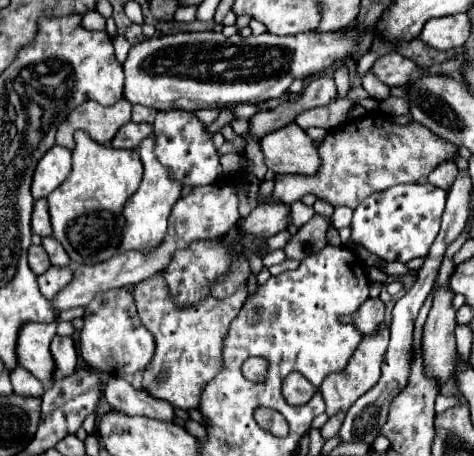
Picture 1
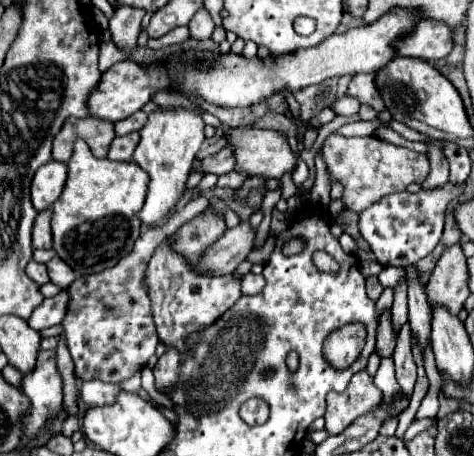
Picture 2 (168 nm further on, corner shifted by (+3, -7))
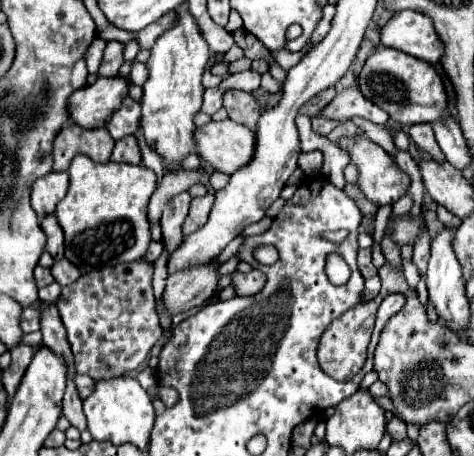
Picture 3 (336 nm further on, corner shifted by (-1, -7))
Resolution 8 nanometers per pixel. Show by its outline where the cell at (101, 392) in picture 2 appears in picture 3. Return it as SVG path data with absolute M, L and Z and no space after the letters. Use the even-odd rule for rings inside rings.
M76 375L76 387L78 387L78 393L82 399L90 397L94 393L94 387L96 387L96 381L88 375Z

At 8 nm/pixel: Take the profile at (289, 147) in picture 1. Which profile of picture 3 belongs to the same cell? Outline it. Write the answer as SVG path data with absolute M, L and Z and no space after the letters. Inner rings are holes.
M230 119L222 123L210 121L196 129L196 143L196 151L206 165L232 175L252 161L256 151L256 131Z

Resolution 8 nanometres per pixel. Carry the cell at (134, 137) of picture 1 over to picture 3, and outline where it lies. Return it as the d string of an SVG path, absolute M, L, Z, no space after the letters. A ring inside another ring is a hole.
M128 135L128 137L120 139L120 141L116 141L110 159L116 161L116 163L140 165L142 163L142 155L140 155L140 147L138 147L138 139L134 135Z

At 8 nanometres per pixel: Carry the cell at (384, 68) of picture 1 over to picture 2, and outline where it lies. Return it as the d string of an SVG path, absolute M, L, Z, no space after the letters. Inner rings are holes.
M358 73L350 85L348 85L348 91L346 95L350 97L356 97L362 105L368 105L372 107L374 111L384 111L384 101L380 99L378 91L376 91L376 85L374 85L374 75L370 73Z

